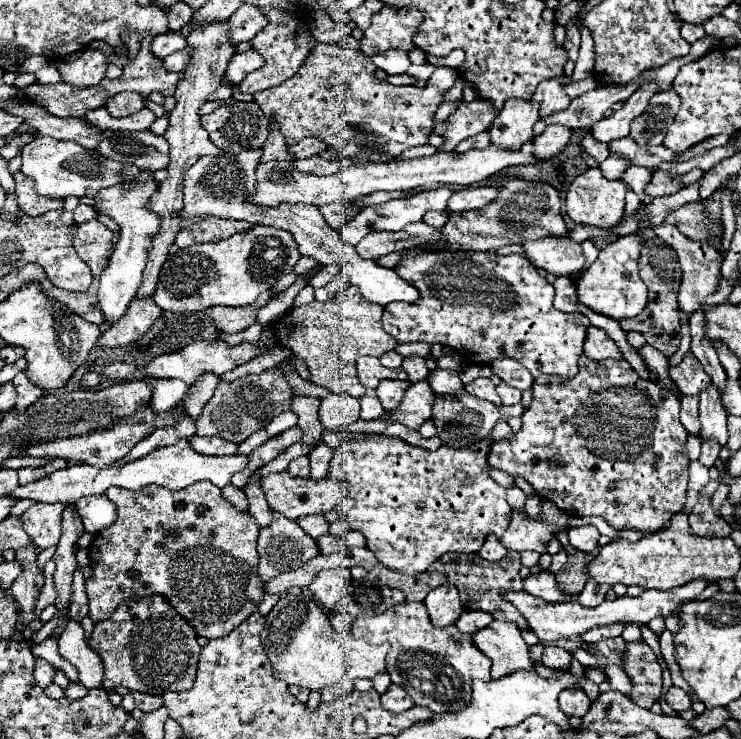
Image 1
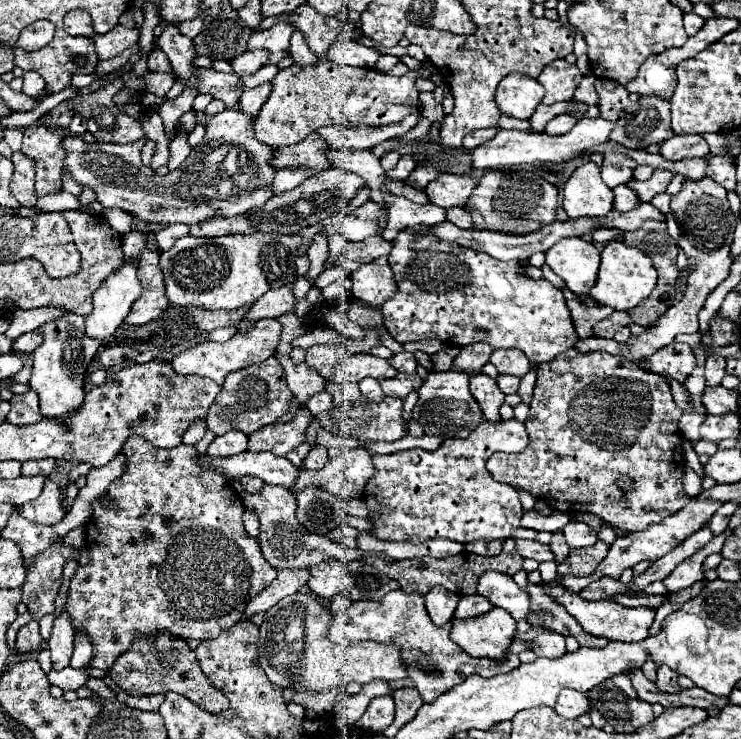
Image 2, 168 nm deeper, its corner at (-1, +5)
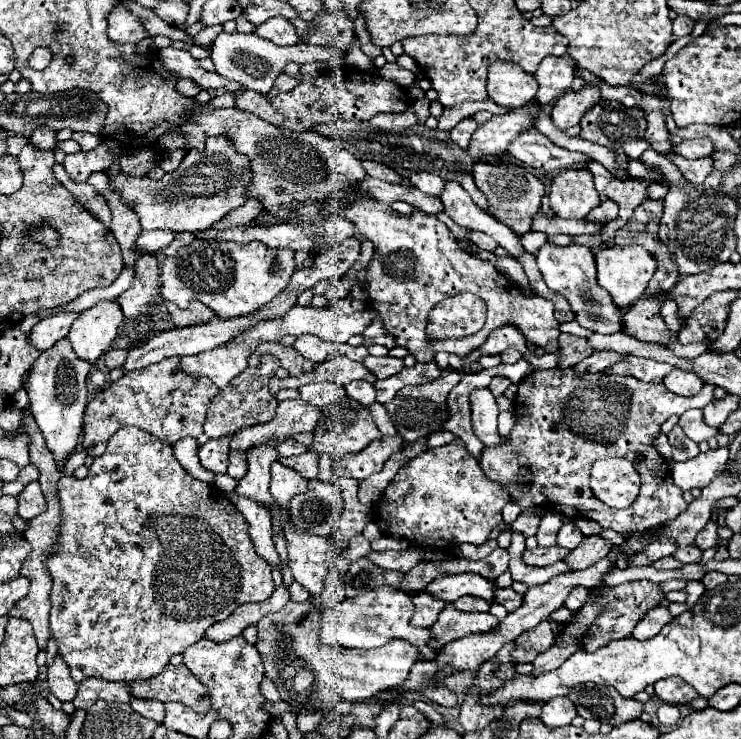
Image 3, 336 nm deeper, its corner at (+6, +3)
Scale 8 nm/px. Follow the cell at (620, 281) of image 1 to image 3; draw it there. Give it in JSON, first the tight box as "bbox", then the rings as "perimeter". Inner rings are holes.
{"bbox":[596,246,656,310],"perimeter":[[[608,246],[596,254],[596,266],[598,266],[598,286],[610,292],[618,308],[626,310],[644,296],[646,286],[656,270],[656,260],[642,246]]]}

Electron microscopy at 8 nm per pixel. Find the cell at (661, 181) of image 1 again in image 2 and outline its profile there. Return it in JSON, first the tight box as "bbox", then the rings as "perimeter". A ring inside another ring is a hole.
{"bbox":[613,186,639,212],"perimeter":[[[627,186],[613,188],[613,194],[615,194],[613,210],[617,210],[617,212],[627,212],[627,210],[631,210],[631,208],[635,208],[639,204],[635,192],[631,192],[631,188],[627,188]]]}

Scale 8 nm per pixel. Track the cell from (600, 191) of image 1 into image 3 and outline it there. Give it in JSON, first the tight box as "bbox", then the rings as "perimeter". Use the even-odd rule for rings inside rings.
{"bbox":[550,168,600,218],"perimeter":[[[568,168],[550,186],[550,208],[560,218],[586,218],[600,204],[590,170]]]}

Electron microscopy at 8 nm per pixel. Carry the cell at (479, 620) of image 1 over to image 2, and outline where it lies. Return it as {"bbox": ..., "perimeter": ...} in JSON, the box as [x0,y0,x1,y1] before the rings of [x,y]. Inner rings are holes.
{"bbox":[455,594,493,618],"perimeter":[[[479,594],[461,596],[459,606],[455,610],[455,616],[457,618],[473,618],[473,616],[479,616],[479,614],[489,612],[491,608],[493,608],[493,604],[485,596],[479,596]]]}

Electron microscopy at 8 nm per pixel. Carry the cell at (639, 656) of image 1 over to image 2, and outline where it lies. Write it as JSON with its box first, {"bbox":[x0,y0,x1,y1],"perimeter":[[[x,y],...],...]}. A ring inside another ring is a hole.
{"bbox":[655,666,681,694],"perimeter":[[[663,666],[663,668],[657,670],[657,682],[655,682],[655,686],[657,686],[661,692],[677,694],[677,692],[681,692],[681,688],[679,688],[679,684],[677,684],[677,678],[679,678],[679,674],[677,674],[675,670]]]}

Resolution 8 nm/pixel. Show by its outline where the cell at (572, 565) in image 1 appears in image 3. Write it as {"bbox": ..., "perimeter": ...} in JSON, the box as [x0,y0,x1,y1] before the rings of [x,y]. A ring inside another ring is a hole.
{"bbox":[564,536,612,570],"perimeter":[[[586,536],[580,546],[568,554],[564,562],[570,570],[586,570],[588,566],[594,566],[600,558],[604,558],[610,548],[612,544],[602,540],[600,536]]]}

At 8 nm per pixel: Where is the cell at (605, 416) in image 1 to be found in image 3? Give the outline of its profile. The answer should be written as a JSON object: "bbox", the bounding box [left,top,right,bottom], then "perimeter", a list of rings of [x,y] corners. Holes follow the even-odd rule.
{"bbox":[480,368,714,534],"perimeter":[[[574,368],[532,370],[518,384],[514,400],[516,426],[510,434],[510,442],[506,446],[484,448],[480,468],[492,482],[508,490],[510,502],[518,504],[522,510],[542,508],[564,516],[584,516],[620,534],[656,528],[682,514],[688,506],[682,498],[682,490],[672,482],[668,462],[654,448],[660,426],[672,414],[704,408],[712,400],[714,396],[708,396],[706,390],[684,398],[672,394],[664,384],[646,384],[632,376],[608,376],[604,372],[576,374]],[[598,458],[626,458],[636,466],[642,486],[632,506],[624,510],[594,506],[598,500],[590,490],[588,478],[592,462]],[[524,470],[532,476],[530,484],[518,480]],[[532,492],[536,496],[542,494],[544,502],[532,498]],[[574,500],[584,500],[588,504],[580,510],[574,506]]]}

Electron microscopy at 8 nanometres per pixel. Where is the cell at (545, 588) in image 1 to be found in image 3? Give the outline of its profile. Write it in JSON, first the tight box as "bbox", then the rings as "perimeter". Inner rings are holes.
{"bbox":[630,606,672,640],"perimeter":[[[656,606],[656,610],[648,610],[648,614],[644,614],[644,618],[640,618],[640,624],[636,624],[636,630],[632,630],[630,638],[640,638],[640,640],[652,638],[670,620],[672,620],[670,612],[664,606]]]}

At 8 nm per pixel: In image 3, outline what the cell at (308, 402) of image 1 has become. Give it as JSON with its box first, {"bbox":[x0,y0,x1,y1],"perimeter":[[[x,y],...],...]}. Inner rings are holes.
{"bbox":[248,342,314,376],"perimeter":[[[262,342],[248,359],[249,367],[256,367],[263,355],[272,354],[282,362],[282,368],[288,370],[290,376],[302,376],[314,370],[314,362],[302,358],[294,348],[286,348],[278,342]]]}

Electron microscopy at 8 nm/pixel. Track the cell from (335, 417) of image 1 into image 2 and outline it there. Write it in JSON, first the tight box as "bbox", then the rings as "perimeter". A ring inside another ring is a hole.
{"bbox":[307,390,333,416],"perimeter":[[[323,390],[323,392],[315,394],[315,396],[309,396],[309,400],[307,400],[307,408],[311,410],[311,414],[313,414],[313,416],[317,416],[319,412],[323,412],[323,410],[331,408],[331,402],[333,402],[331,394]]]}

